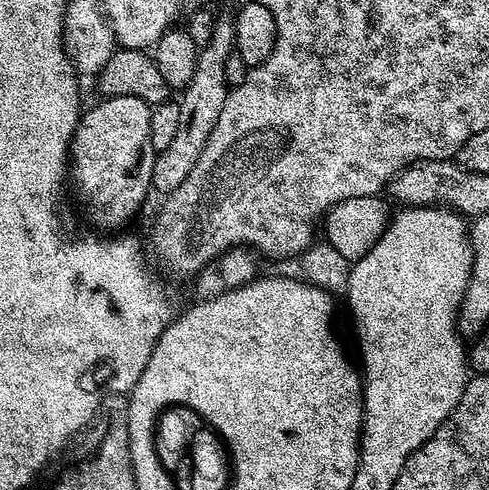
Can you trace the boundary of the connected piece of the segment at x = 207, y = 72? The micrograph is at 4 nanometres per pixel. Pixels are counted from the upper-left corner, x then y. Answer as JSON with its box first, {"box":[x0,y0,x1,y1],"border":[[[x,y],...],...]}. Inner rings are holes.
{"box":[151,20,235,195],"border":[[[218,20],[213,29],[211,43],[200,46],[197,55],[195,75],[191,75],[191,83],[186,85],[179,97],[179,128],[175,130],[173,142],[156,154],[151,171],[151,189],[154,194],[168,195],[191,175],[195,163],[199,163],[199,155],[203,155],[203,147],[207,147],[207,139],[211,139],[211,131],[215,131],[215,123],[219,120],[219,111],[223,111],[223,103],[227,99],[230,86],[225,85],[225,64],[234,56],[233,40],[235,31],[232,20]]]}

